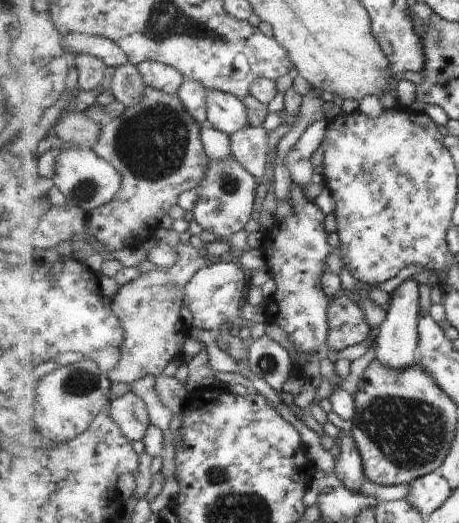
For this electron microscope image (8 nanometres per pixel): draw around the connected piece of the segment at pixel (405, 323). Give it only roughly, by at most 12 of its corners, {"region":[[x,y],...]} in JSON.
{"region":[[407,279],[381,324],[376,361],[419,362],[421,291]]}

